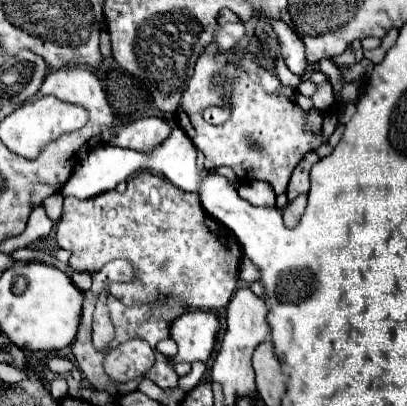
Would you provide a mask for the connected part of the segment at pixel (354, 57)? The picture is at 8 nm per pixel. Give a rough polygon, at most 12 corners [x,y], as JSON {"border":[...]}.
{"border":[[353,43],[333,63],[347,69],[363,59],[361,43]]}

